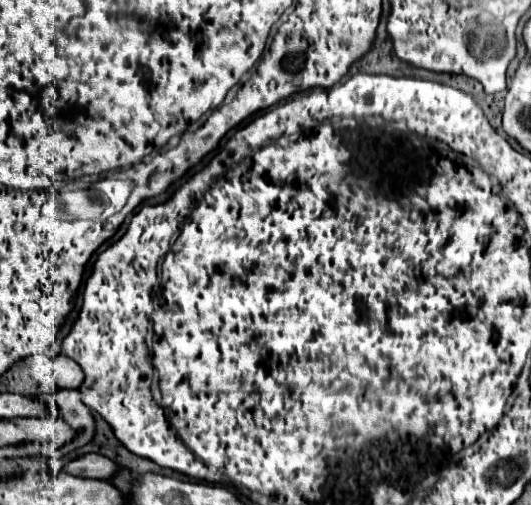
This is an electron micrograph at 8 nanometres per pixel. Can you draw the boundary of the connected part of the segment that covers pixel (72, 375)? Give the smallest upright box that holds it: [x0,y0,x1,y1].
[49,354,83,388]

